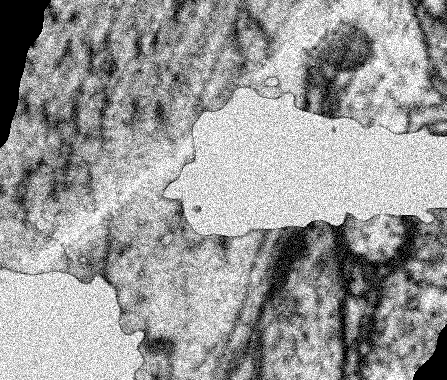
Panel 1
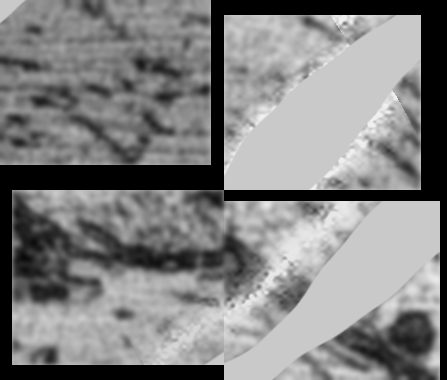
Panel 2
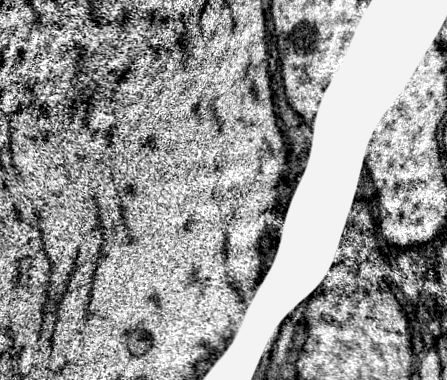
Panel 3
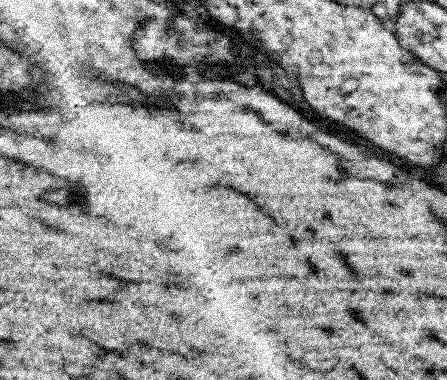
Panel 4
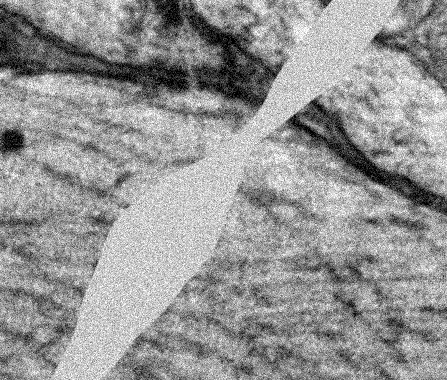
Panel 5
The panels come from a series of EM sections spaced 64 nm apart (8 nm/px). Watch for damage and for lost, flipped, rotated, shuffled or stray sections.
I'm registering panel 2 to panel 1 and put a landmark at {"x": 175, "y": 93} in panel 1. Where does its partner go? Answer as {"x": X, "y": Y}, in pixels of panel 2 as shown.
{"x": 44, "y": 64}

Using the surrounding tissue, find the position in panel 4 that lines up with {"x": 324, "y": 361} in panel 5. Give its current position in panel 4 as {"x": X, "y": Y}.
{"x": 312, "y": 355}

